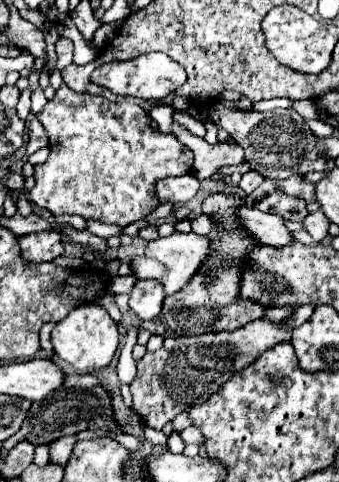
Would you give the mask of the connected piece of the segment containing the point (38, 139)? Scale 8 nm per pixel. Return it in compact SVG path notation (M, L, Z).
M33 117L33 119L29 121L27 129L29 129L27 155L31 155L31 153L35 153L37 149L43 149L43 147L47 147L47 145L49 145L49 141L47 141L47 133L45 133L45 129L43 129L43 125L39 123L39 119L37 119L37 117Z

